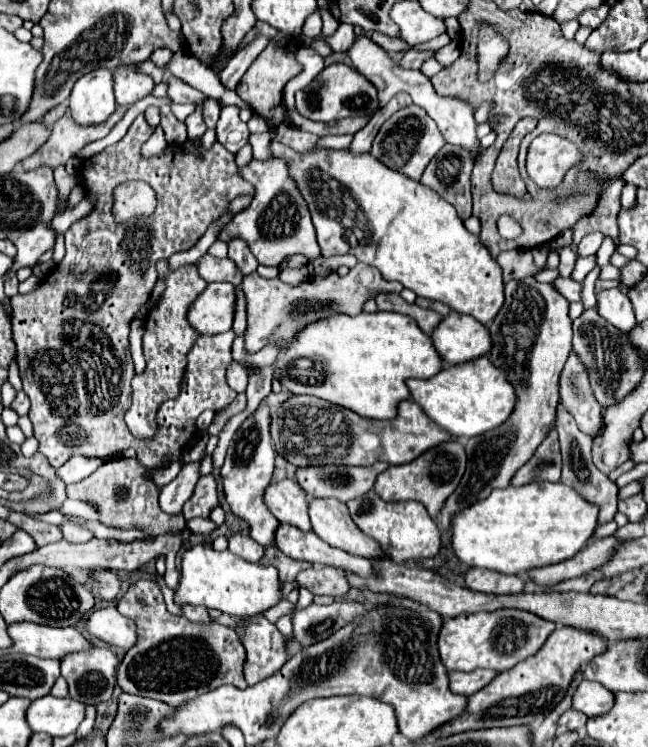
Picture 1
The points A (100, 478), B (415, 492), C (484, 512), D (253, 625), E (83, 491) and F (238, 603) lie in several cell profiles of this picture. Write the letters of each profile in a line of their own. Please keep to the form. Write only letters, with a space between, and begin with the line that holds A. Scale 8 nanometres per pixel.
A E
B
C
D
F

